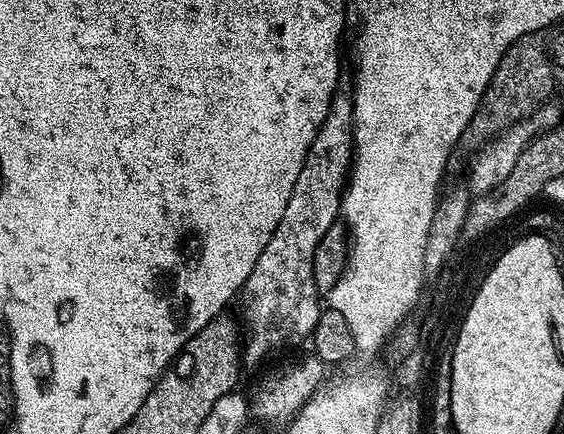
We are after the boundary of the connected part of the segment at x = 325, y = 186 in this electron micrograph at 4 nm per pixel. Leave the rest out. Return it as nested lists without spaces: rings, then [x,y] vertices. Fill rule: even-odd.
[[[335,94],[324,125],[312,141],[308,157],[296,177],[294,192],[288,197],[288,209],[284,209],[276,233],[272,233],[246,282],[241,296],[246,306],[242,311],[246,331],[244,327],[244,342],[240,347],[243,364],[262,363],[281,347],[290,347],[301,339],[309,340],[316,321],[322,316],[324,307],[318,304],[320,292],[314,283],[314,258],[324,233],[339,222],[342,192],[354,161],[354,105],[349,94],[342,94]]]

